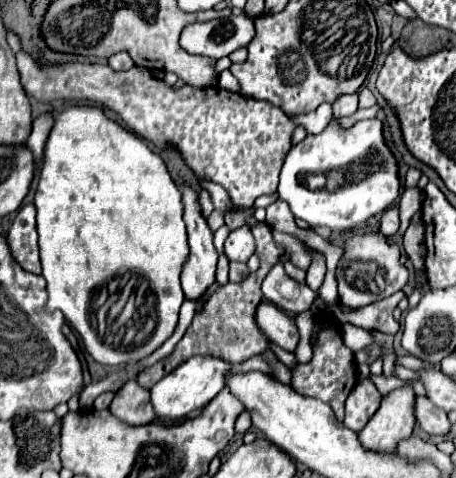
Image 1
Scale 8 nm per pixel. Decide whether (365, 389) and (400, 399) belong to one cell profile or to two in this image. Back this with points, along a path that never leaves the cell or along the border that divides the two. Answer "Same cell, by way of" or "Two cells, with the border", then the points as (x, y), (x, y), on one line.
Two cells, with the border (357, 432), (362, 431), (368, 424), (368, 421), (374, 416), (382, 402), (383, 396)

